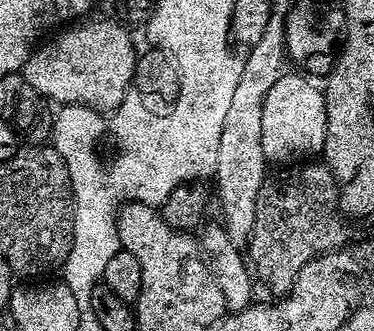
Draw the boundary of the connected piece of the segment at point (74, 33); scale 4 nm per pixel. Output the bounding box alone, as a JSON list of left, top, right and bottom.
[22,18,138,110]

